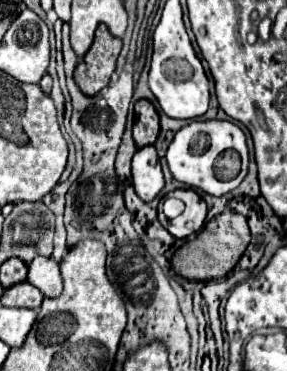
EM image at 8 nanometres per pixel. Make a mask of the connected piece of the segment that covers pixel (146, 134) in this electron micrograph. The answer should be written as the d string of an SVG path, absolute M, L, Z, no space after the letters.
M140 99L134 109L136 109L136 123L134 123L132 135L134 135L136 147L152 145L160 131L160 121L158 121L156 109L146 99Z

